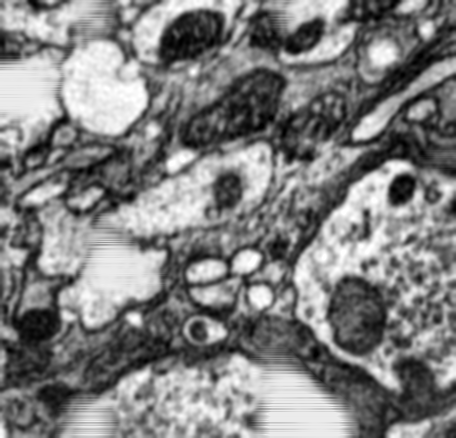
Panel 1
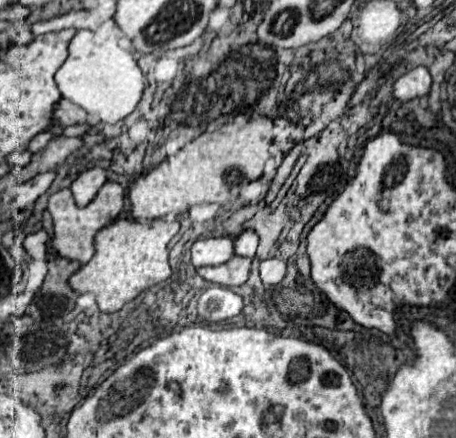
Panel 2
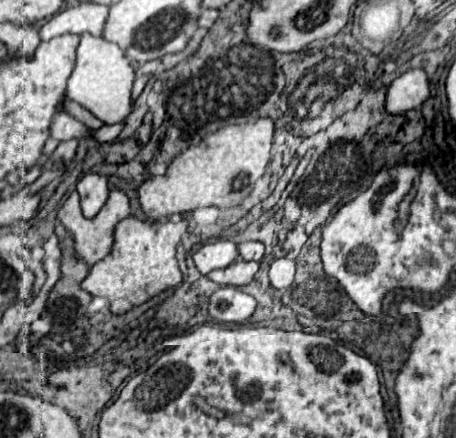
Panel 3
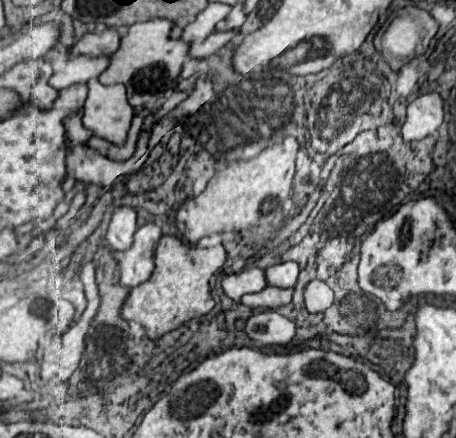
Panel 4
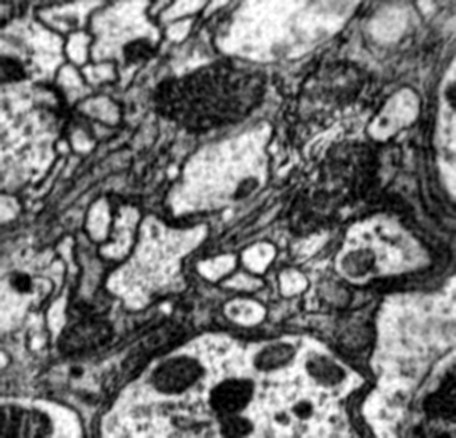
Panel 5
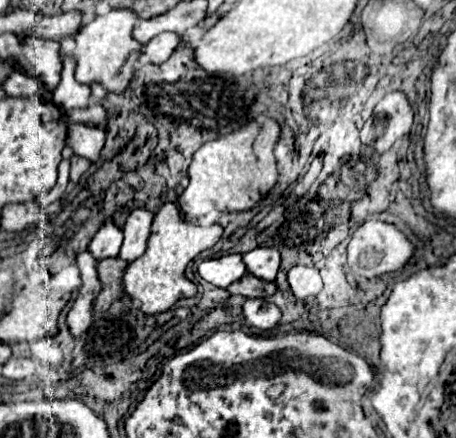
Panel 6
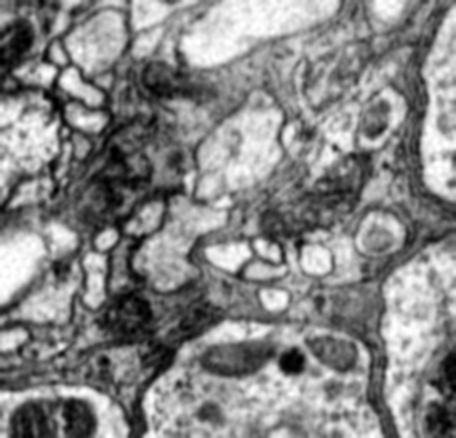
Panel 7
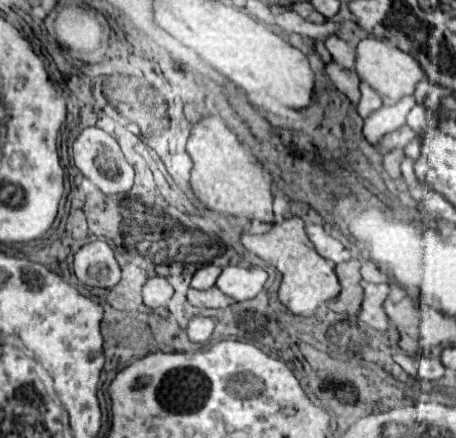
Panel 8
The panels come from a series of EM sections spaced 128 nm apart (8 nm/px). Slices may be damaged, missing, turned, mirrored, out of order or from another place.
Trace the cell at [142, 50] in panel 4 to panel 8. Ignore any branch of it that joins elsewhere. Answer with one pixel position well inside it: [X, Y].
[392, 74]

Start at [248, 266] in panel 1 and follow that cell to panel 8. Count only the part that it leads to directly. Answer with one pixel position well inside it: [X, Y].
[204, 277]

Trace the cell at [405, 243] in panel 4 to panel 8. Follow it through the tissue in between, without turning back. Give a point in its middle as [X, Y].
[95, 265]

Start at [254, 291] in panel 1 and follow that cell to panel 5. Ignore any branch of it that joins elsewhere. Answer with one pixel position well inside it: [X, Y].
[292, 281]

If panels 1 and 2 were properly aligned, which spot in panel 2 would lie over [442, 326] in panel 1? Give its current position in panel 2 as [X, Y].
[454, 287]

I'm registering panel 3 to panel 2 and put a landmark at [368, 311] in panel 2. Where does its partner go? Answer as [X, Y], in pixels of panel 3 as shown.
[376, 307]

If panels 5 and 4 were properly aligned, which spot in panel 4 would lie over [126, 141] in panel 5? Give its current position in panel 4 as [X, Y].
[146, 165]

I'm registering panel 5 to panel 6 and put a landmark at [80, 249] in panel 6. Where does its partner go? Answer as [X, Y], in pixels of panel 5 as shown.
[68, 243]

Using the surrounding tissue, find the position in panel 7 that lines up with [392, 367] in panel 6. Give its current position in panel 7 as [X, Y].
[401, 345]

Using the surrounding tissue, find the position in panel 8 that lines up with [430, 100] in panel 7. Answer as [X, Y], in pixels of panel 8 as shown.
[42, 127]

